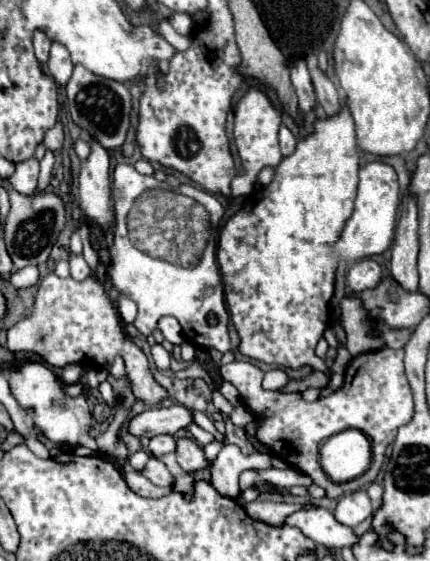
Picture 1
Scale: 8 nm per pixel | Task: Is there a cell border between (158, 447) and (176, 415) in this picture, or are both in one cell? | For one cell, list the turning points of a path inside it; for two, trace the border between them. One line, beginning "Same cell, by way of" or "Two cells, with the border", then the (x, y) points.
Two cells, with the border (150, 439), (154, 436), (164, 434), (177, 436)

